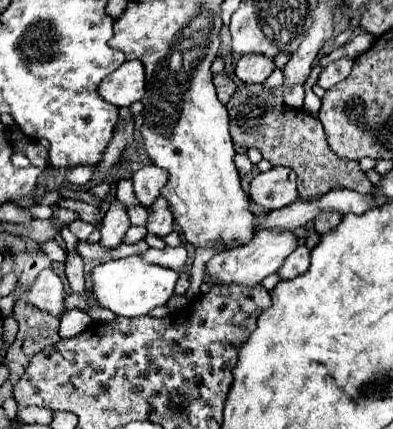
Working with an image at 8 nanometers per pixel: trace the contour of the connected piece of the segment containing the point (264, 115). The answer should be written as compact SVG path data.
M238 84L238 90L234 92L234 96L230 98L230 102L226 104L228 108L228 116L230 116L230 134L232 134L232 142L244 148L258 148L262 152L262 158L268 160L274 166L286 166L292 168L298 176L298 194L304 200L310 198L320 198L330 190L336 188L346 188L346 190L354 190L358 194L370 194L370 190L374 188L370 184L370 180L366 178L366 174L358 168L358 162L352 160L344 160L338 158L328 146L326 146L326 136L324 136L324 128L322 122L304 112L301 109L293 109L288 106L282 106L272 94L272 88L264 86L264 84Z

